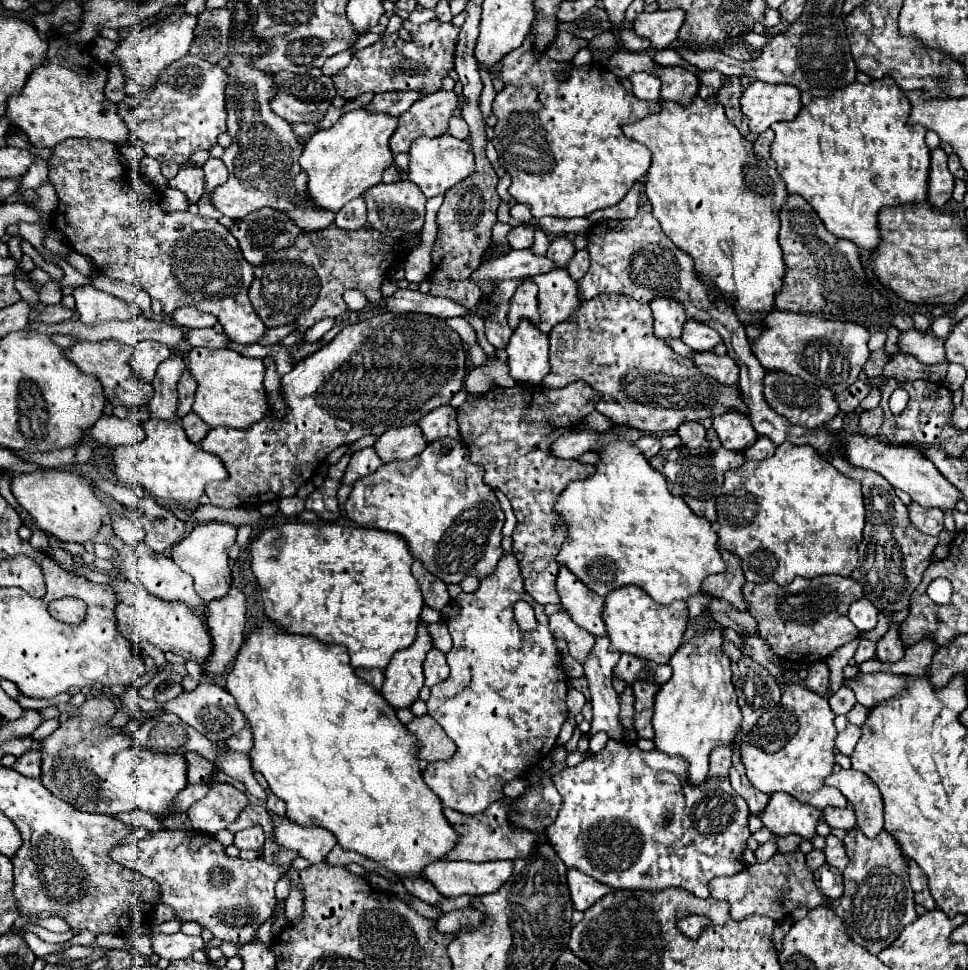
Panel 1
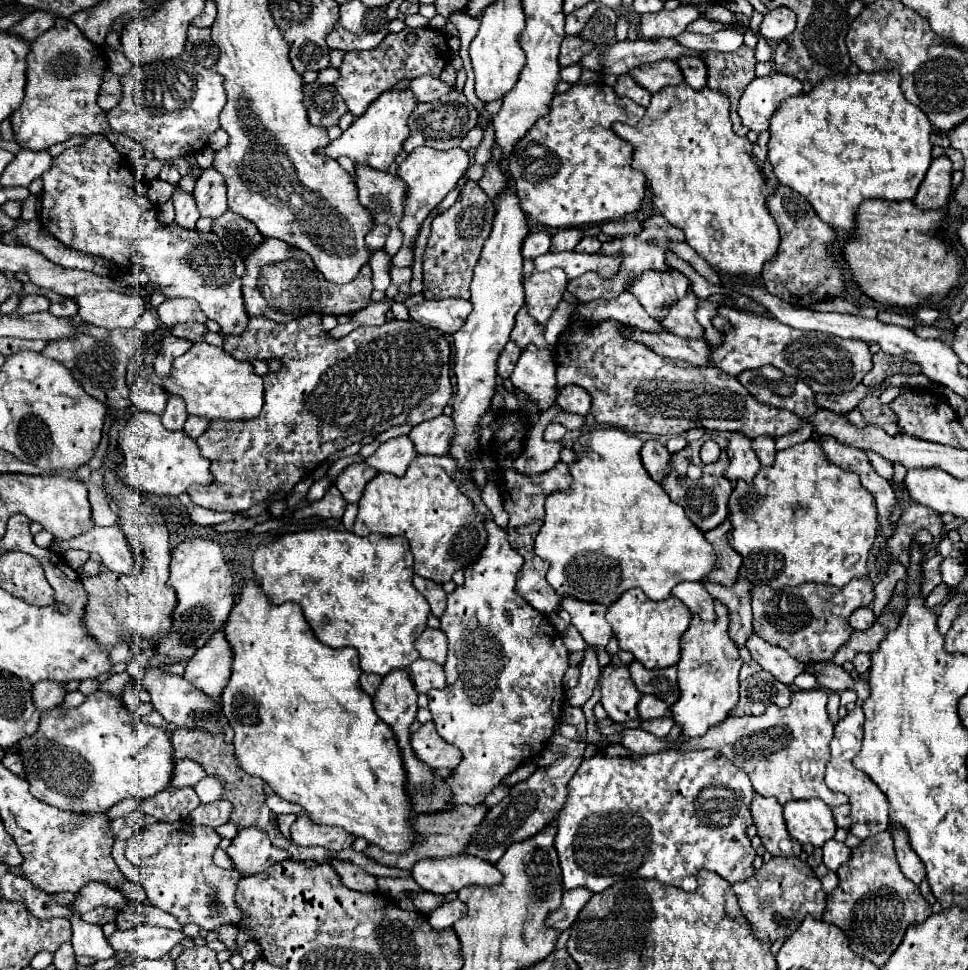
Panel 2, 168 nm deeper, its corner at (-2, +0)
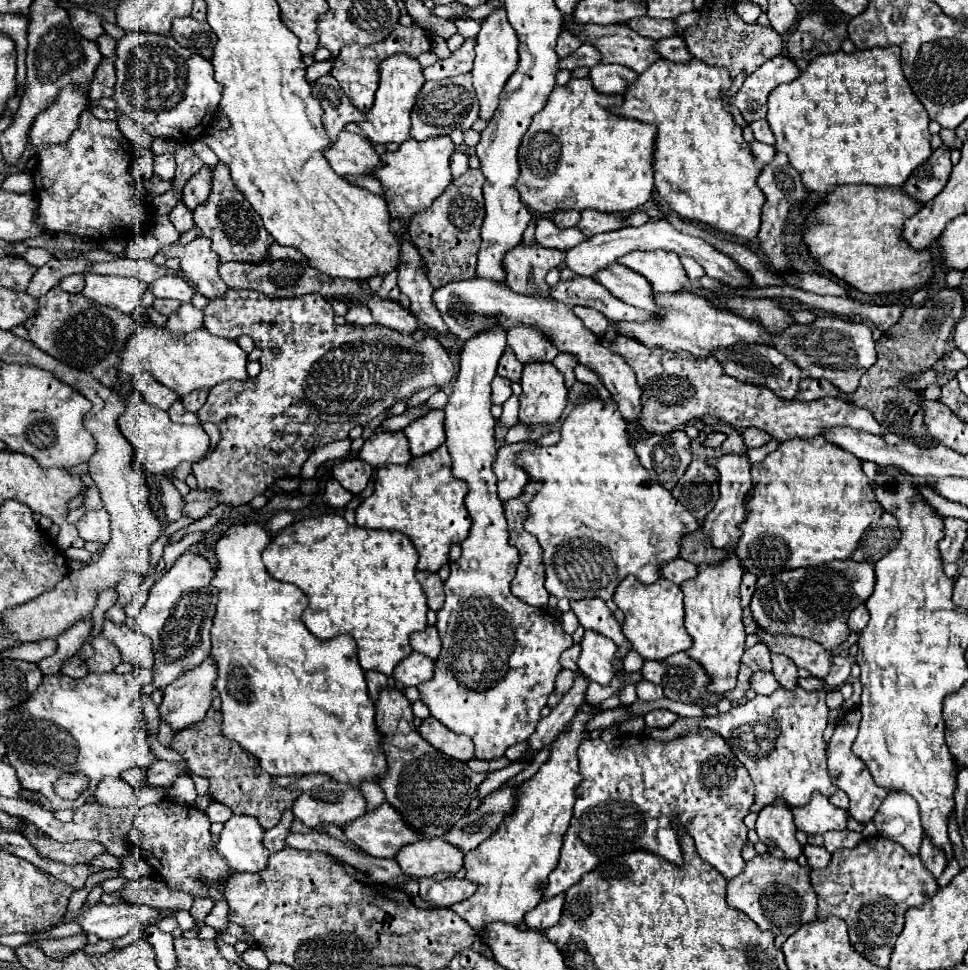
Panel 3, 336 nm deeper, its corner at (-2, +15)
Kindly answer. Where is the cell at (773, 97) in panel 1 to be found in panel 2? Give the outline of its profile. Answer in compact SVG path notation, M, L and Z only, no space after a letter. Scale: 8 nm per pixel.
M771 71L765 77L753 79L741 95L737 111L741 123L755 133L765 131L779 103L799 93L801 93L801 81L791 75L781 75L777 71Z

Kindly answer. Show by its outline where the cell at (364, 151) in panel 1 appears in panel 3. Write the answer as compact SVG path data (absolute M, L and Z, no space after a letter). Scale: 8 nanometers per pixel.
M395 54L381 62L381 80L379 80L379 90L375 94L375 102L373 102L371 110L365 114L367 116L365 122L357 124L363 132L363 136L371 144L389 144L389 142L403 144L409 138L409 126L411 126L409 114L415 104L417 92L421 90L421 86L425 82L421 70L423 68L417 64L417 60L409 58L405 54Z

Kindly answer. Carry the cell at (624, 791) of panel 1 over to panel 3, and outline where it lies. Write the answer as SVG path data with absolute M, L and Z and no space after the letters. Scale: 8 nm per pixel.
M691 732L679 740L673 740L673 742L657 742L645 734L639 734L639 736L619 736L615 738L613 742L603 742L601 738L585 738L577 750L577 756L579 756L579 774L583 776L581 784L575 788L575 808L573 808L573 818L571 818L571 824L563 836L563 848L561 848L561 858L559 858L559 864L557 868L551 872L549 876L549 882L547 882L547 888L543 892L543 900L545 898L551 898L551 896L557 896L565 890L569 890L573 884L577 884L585 874L589 874L591 870L595 870L601 862L607 862L615 856L621 856L625 852L637 852L637 850L645 850L645 852L651 852L655 856L661 856L665 860L669 860L671 864L683 864L683 852L681 852L681 846L679 846L679 832L675 828L675 822L691 834L691 838L695 840L695 846L699 850L699 856L709 862L713 868L717 868L727 880L729 878L735 878L739 876L743 870L745 870L745 860L741 856L741 848L745 846L747 842L747 828L743 824L743 818L749 814L749 808L753 804L753 792L755 792L755 786L753 786L753 780L747 772L747 768L743 768L743 764L739 764L737 756L731 752L731 748L725 744L725 740L715 734L715 732Z

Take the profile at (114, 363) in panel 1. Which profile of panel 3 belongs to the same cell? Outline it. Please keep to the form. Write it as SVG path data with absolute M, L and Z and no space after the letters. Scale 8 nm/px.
M55 286L51 288L51 292L47 292L47 296L39 298L39 312L31 320L27 320L25 328L29 330L29 340L49 356L73 368L89 372L107 388L117 388L117 364L121 350L139 326L131 316L115 308L99 306L83 298L81 294L67 294L59 286Z

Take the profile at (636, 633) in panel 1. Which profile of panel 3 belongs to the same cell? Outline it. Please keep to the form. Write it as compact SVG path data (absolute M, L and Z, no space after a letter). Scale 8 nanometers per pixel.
M627 576L615 590L613 602L625 614L623 634L633 650L645 660L665 660L667 656L691 648L691 636L685 630L683 592L677 584L661 578L655 584L641 584L635 576Z

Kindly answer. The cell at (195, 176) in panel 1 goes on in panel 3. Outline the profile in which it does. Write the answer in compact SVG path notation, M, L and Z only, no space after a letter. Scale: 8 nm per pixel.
M183 200L177 202L177 206L171 210L169 218L171 218L171 222L173 222L173 226L177 228L179 234L187 232L187 230L193 226L193 210L189 210L189 208L183 204Z

